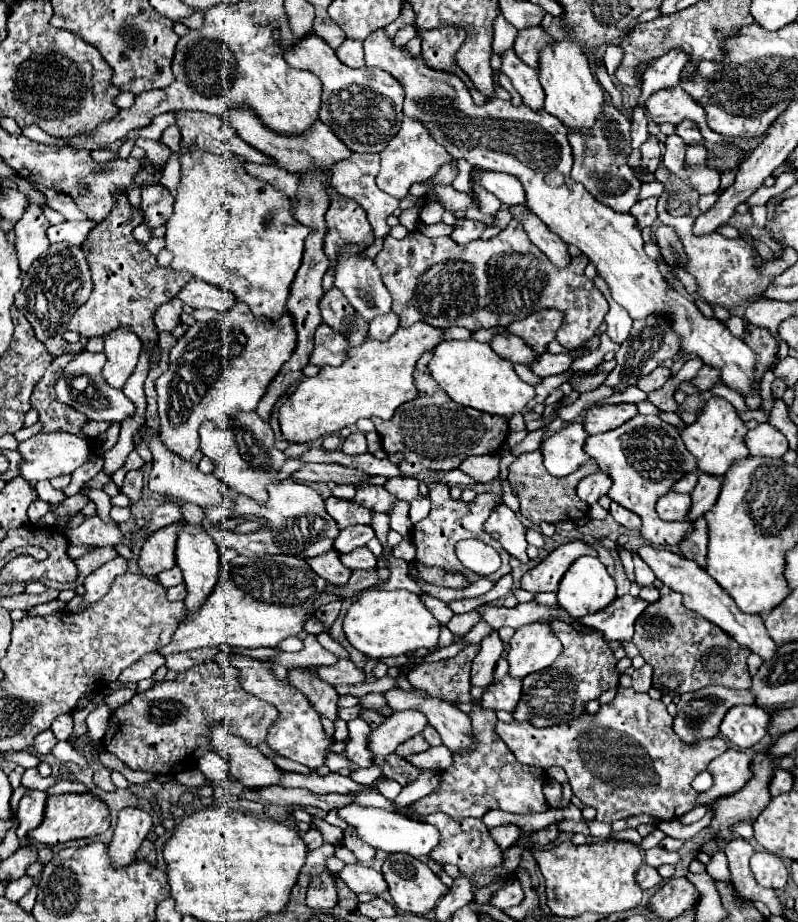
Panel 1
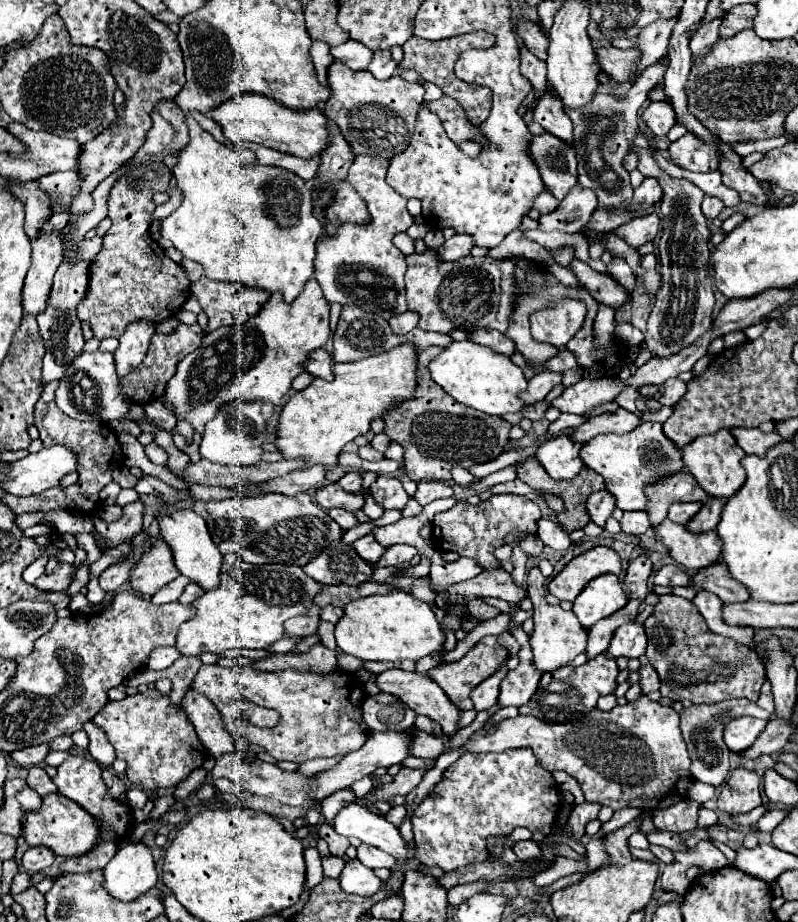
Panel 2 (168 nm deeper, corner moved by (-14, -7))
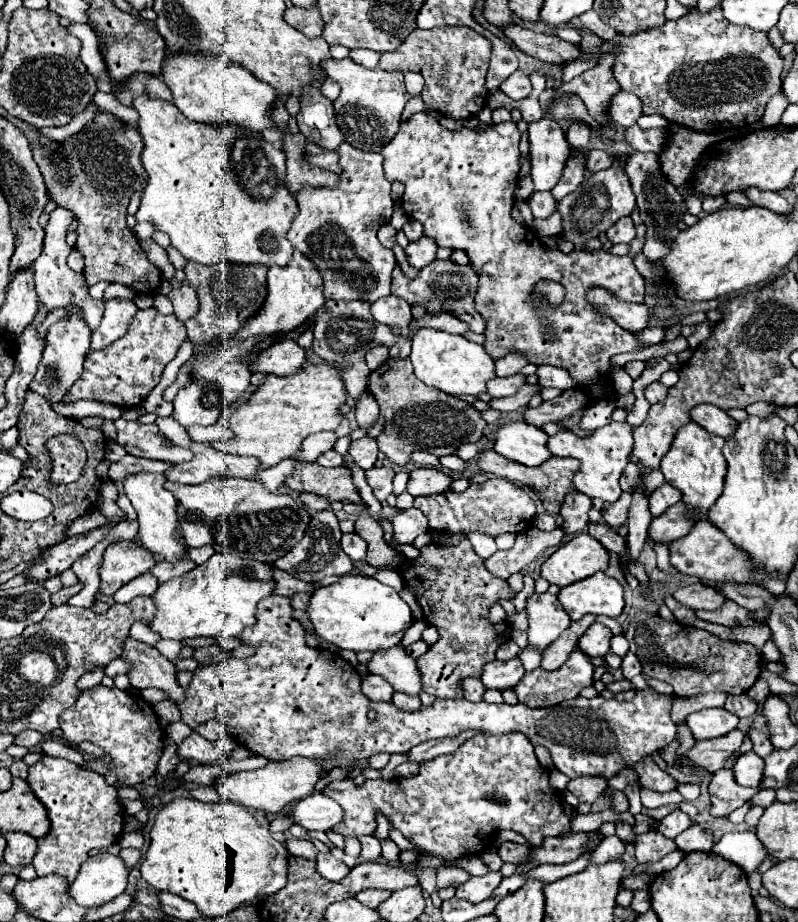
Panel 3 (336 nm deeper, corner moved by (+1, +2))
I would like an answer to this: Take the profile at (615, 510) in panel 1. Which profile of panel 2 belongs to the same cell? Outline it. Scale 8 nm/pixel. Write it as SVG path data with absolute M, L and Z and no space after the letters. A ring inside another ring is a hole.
M625 511L621 519L621 529L631 535L643 535L651 527L649 515L645 511Z

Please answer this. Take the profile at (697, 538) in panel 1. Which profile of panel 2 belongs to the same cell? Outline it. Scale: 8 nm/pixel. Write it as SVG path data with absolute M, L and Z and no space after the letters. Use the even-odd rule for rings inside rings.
M717 561L713 565L699 569L691 585L673 587L672 590L673 594L686 599L693 599L700 591L715 593L723 603L737 603L737 601L749 599L747 589L729 577L727 565L723 561Z

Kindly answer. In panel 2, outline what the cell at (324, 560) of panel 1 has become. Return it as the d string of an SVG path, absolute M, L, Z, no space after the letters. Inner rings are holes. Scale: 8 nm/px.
M331 543L303 569L309 577L323 585L361 585L373 575L371 565L363 561L351 545L343 543Z

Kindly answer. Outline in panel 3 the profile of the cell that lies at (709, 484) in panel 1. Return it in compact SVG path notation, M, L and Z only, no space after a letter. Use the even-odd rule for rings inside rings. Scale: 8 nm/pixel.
M674 504L668 508L662 516L652 518L652 524L648 528L648 540L646 542L658 542L658 544L672 544L676 538L684 538L692 530L694 522L684 508L684 504Z

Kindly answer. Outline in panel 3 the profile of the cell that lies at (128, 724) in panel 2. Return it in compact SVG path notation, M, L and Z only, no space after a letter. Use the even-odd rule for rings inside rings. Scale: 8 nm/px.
M96 686L82 690L74 708L60 714L62 738L78 748L84 740L98 744L114 764L114 772L120 786L136 786L142 780L156 774L156 764L162 756L164 730L156 724L156 714L152 706L126 690Z

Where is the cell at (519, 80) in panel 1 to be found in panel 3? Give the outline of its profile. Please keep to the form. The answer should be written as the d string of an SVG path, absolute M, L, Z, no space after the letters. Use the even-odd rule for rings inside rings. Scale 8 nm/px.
M542 118L528 126L528 142L534 192L552 190L570 156L564 132L552 118Z

